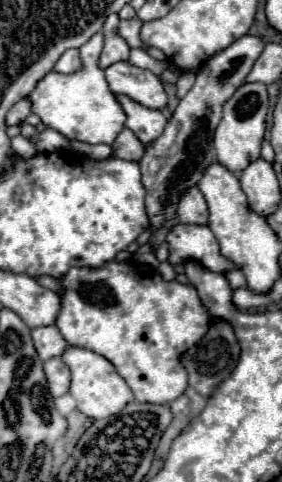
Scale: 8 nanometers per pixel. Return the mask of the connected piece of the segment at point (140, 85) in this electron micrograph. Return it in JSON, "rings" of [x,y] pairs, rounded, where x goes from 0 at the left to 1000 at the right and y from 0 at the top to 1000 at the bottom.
{"rings":[[[426,127],[376,139],[369,156],[397,193],[454,197],[482,214],[532,226],[574,226],[589,218],[589,189],[567,160],[518,143],[489,143],[447,127]]]}

